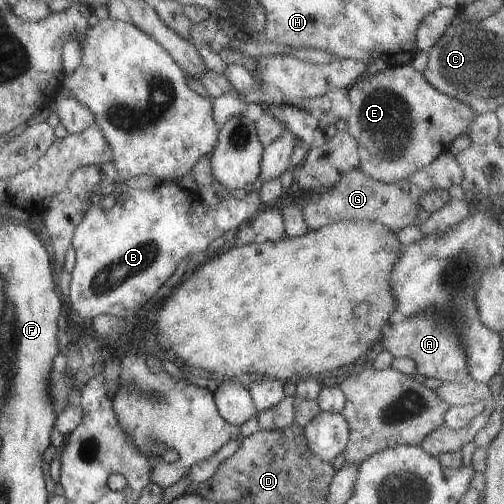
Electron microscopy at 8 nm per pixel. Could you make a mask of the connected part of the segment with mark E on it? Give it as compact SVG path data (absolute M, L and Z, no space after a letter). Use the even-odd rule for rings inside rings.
M407 63L386 65L373 75L361 76L347 89L350 102L345 132L357 143L361 174L377 182L399 182L416 170L431 164L451 142L467 134L475 112L454 98L435 90Z

